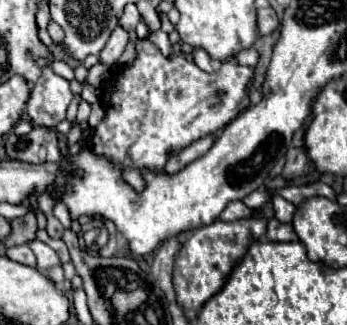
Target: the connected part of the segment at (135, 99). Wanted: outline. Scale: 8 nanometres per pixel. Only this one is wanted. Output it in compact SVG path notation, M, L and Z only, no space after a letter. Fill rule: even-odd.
M142 38L136 42L136 60L130 66L112 72L112 76L106 80L106 88L112 88L112 96L106 100L106 116L94 128L90 146L96 154L124 166L124 180L136 190L142 190L144 180L140 168L162 170L172 152L180 152L184 146L206 136L208 132L218 132L250 106L248 88L252 86L252 78L254 68L240 66L236 62L222 62L218 72L206 74L194 62L188 62L176 54L164 58L164 54L160 54L160 50L156 50L148 38Z

